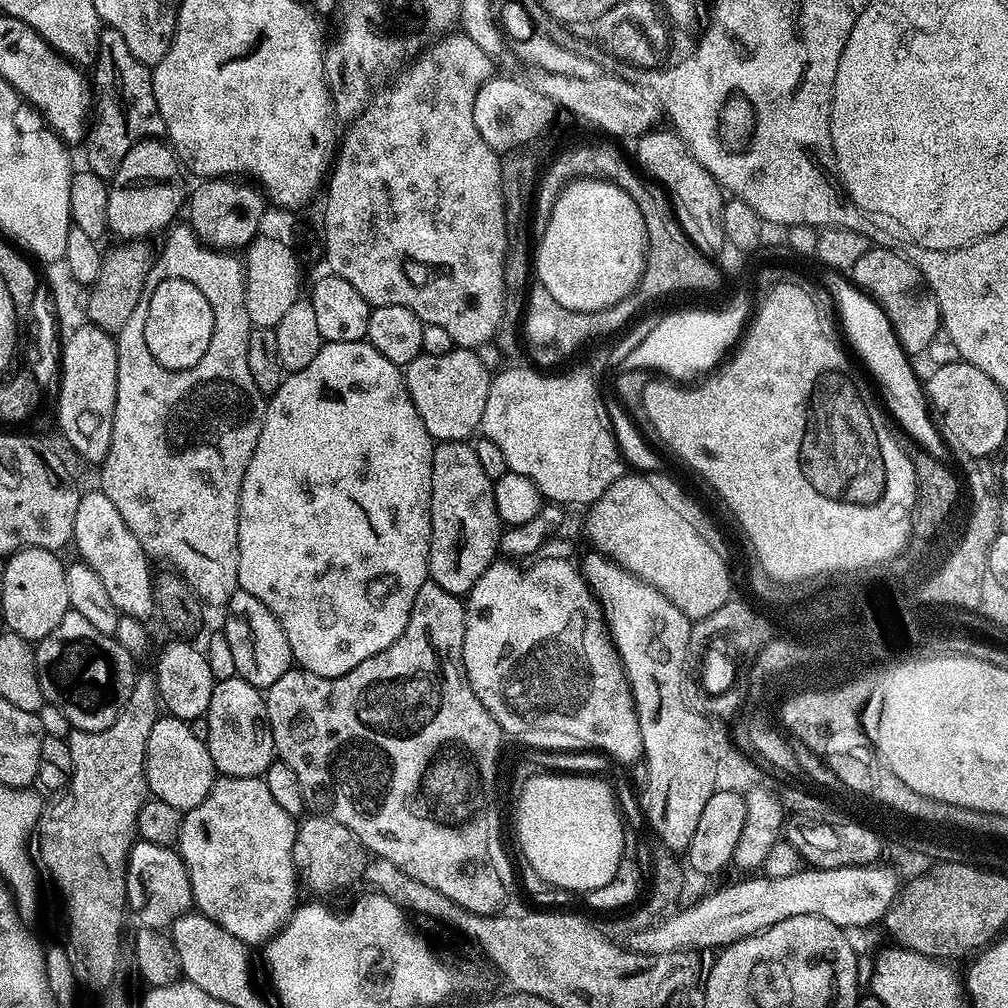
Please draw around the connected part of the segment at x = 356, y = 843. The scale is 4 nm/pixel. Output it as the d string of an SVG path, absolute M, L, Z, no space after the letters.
M308 816L297 827L292 857L303 885L305 882L314 892L334 892L361 881L368 861L368 852L348 827L328 817Z

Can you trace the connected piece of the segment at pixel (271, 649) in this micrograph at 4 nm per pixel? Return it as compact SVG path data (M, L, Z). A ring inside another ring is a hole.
M239 590L228 599L226 611L228 617L224 620L222 631L226 642L230 642L230 651L234 653L236 675L258 689L268 689L294 664L290 642L286 642L286 634L278 618L270 614L266 602L258 602L254 594L246 594Z

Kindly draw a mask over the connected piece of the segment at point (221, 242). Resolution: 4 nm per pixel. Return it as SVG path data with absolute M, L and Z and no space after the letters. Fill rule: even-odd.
M204 178L193 192L191 189L186 200L186 223L200 243L217 250L244 250L256 239L261 231L260 219L264 216L266 200L255 187L247 188L240 183L244 182L232 178Z

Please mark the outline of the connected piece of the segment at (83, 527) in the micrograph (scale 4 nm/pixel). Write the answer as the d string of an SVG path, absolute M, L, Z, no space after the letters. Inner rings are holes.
M99 490L85 491L78 502L78 514L74 518L72 531L74 548L80 551L79 559L102 578L102 586L110 593L114 606L126 616L143 622L153 618L156 609L155 594L153 592L154 571L148 555L142 550L138 538L122 522L122 514L118 514L114 502L106 498L106 494Z

